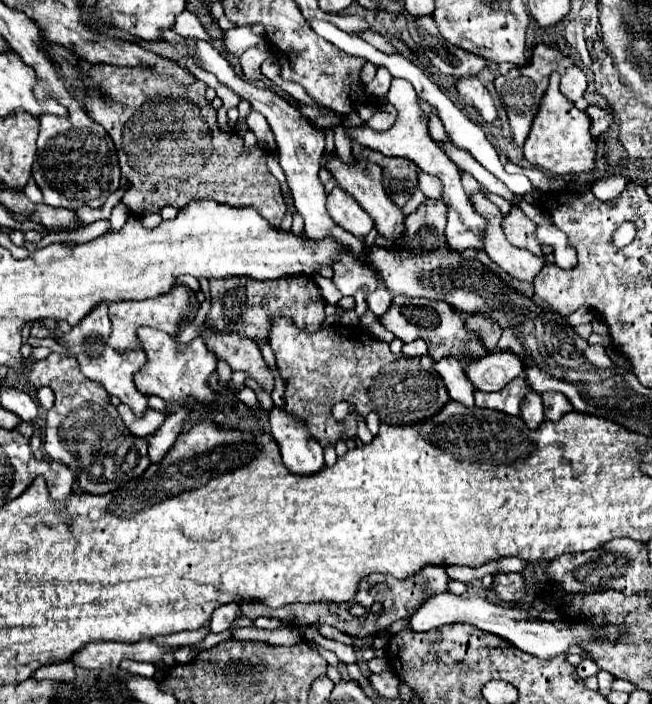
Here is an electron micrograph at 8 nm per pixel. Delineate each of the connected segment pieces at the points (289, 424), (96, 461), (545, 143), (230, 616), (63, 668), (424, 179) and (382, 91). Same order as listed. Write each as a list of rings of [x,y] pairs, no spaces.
[[[274,407],[270,415],[270,433],[280,447],[286,469],[294,475],[316,475],[324,467],[322,447],[308,435],[304,421],[292,419],[284,409]]]
[[[50,353],[42,361],[34,361],[28,369],[28,385],[35,389],[43,386],[52,387],[56,395],[54,407],[48,411],[48,425],[46,425],[46,441],[44,441],[44,451],[52,461],[64,463],[76,473],[78,481],[78,491],[88,493],[88,495],[106,495],[110,491],[116,491],[124,479],[132,479],[132,475],[140,475],[142,471],[148,469],[150,459],[148,459],[148,445],[144,439],[134,437],[122,423],[116,407],[110,403],[110,395],[100,387],[100,383],[86,379],[80,373],[80,367],[74,357],[62,355],[62,353]]]
[[[552,73],[550,85],[532,121],[528,139],[524,141],[524,157],[538,169],[556,175],[588,173],[594,167],[594,157],[596,157],[596,143],[590,135],[590,117],[578,111],[578,107],[560,93],[558,85],[560,85],[560,75]]]
[[[228,603],[224,607],[218,607],[212,615],[212,621],[210,621],[212,633],[224,633],[224,631],[232,629],[234,621],[238,619],[238,613],[240,613],[240,607],[236,607],[236,603]]]
[[[72,661],[56,663],[56,665],[46,665],[40,671],[36,671],[32,677],[34,679],[54,679],[54,681],[74,681],[76,677],[76,665]]]
[[[418,171],[418,187],[426,197],[432,197],[432,199],[438,199],[444,189],[444,185],[440,183],[440,179],[436,179],[436,175],[428,175],[424,171]]]
[[[378,67],[376,77],[370,83],[364,85],[364,91],[368,91],[368,95],[372,95],[372,97],[382,99],[386,95],[388,87],[390,87],[390,79],[392,79],[392,75],[388,73],[388,69],[386,67]]]

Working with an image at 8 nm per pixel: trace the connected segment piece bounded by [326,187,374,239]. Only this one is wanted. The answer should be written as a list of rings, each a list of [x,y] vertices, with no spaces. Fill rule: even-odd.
[[[334,187],[332,193],[328,195],[328,203],[326,209],[330,213],[330,217],[346,231],[350,231],[354,237],[366,237],[372,227],[374,221],[372,217],[356,203],[356,199],[352,199],[344,189]]]

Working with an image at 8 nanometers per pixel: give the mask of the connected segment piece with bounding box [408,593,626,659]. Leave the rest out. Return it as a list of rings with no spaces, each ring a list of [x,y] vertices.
[[[444,593],[444,595],[436,595],[430,597],[428,601],[422,603],[422,607],[410,617],[408,621],[408,629],[412,631],[430,631],[442,625],[450,625],[450,623],[470,623],[486,633],[498,635],[502,639],[506,639],[508,643],[512,643],[516,649],[536,655],[538,659],[552,659],[558,657],[562,653],[568,653],[572,645],[580,645],[580,643],[588,643],[590,639],[602,637],[606,641],[616,641],[620,639],[620,635],[626,633],[626,629],[622,625],[602,625],[602,627],[592,627],[586,623],[572,623],[568,629],[560,631],[556,629],[554,623],[538,619],[528,615],[526,611],[514,609],[514,607],[506,607],[506,605],[492,605],[482,597],[456,597],[452,593]]]

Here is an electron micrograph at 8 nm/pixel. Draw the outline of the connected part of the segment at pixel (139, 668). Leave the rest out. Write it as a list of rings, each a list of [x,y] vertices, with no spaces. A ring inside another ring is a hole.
[[[122,661],[120,665],[122,669],[126,671],[132,671],[132,673],[138,673],[138,675],[144,675],[144,677],[154,677],[156,673],[156,665],[152,663],[138,663],[138,661]]]

